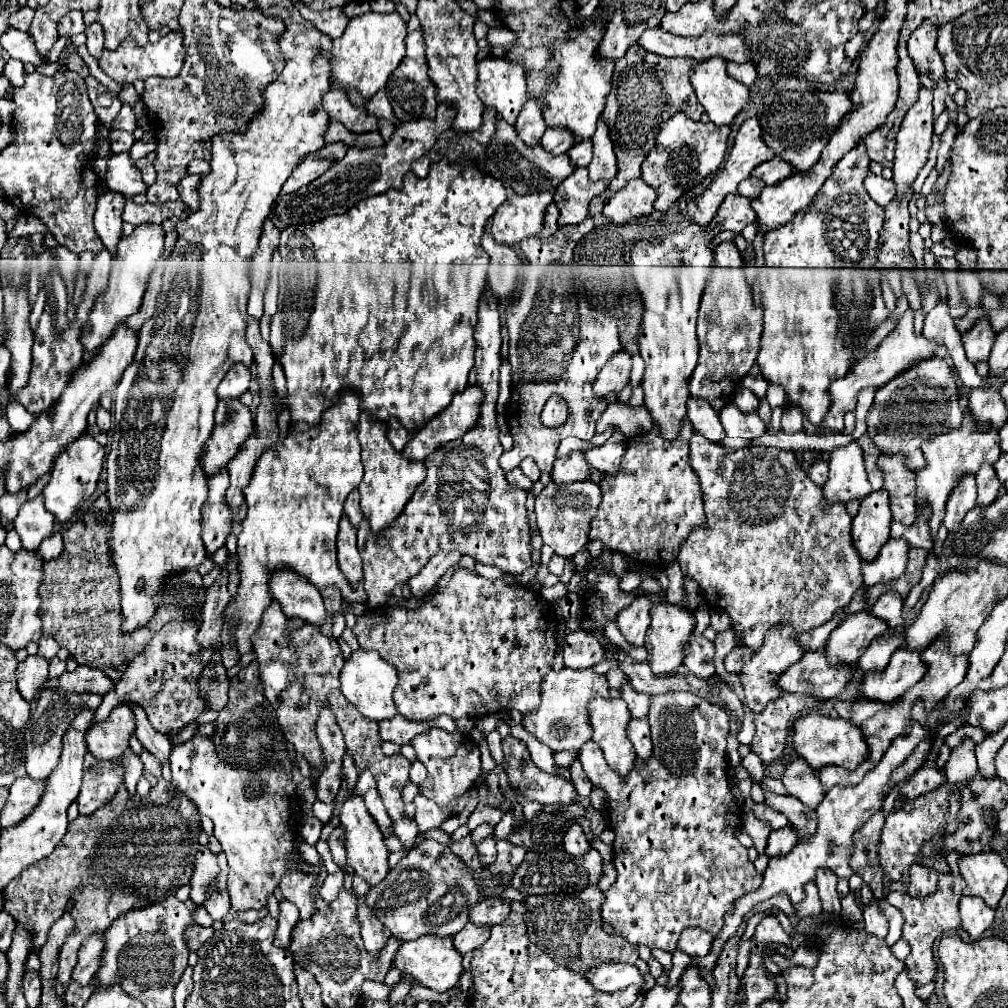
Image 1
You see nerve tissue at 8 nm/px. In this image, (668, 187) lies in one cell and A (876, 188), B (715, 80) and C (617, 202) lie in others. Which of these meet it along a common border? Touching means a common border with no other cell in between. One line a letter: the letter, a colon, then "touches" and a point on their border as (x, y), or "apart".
A: apart
B: touches (718, 124)
C: touches (654, 191)

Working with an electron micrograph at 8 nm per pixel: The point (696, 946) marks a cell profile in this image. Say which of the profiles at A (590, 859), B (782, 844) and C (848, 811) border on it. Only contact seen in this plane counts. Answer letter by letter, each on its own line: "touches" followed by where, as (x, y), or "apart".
A: apart
B: apart
C: touches (709, 950)

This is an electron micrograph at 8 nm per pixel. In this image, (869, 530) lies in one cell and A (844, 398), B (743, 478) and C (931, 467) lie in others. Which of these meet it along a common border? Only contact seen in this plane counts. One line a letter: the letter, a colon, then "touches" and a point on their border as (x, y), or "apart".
A: apart
B: touches (853, 543)
C: apart

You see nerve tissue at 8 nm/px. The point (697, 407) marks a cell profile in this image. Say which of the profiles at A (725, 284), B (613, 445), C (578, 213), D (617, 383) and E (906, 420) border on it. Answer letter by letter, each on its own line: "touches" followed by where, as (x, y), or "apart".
A: touches (706, 401)
B: apart
C: apart
D: apart
E: apart

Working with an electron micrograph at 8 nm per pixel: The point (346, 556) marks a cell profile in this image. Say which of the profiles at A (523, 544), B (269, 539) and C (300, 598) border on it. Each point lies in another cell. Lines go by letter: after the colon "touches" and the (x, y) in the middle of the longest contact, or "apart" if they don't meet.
A: touches (359, 555)
B: touches (336, 554)
C: apart

